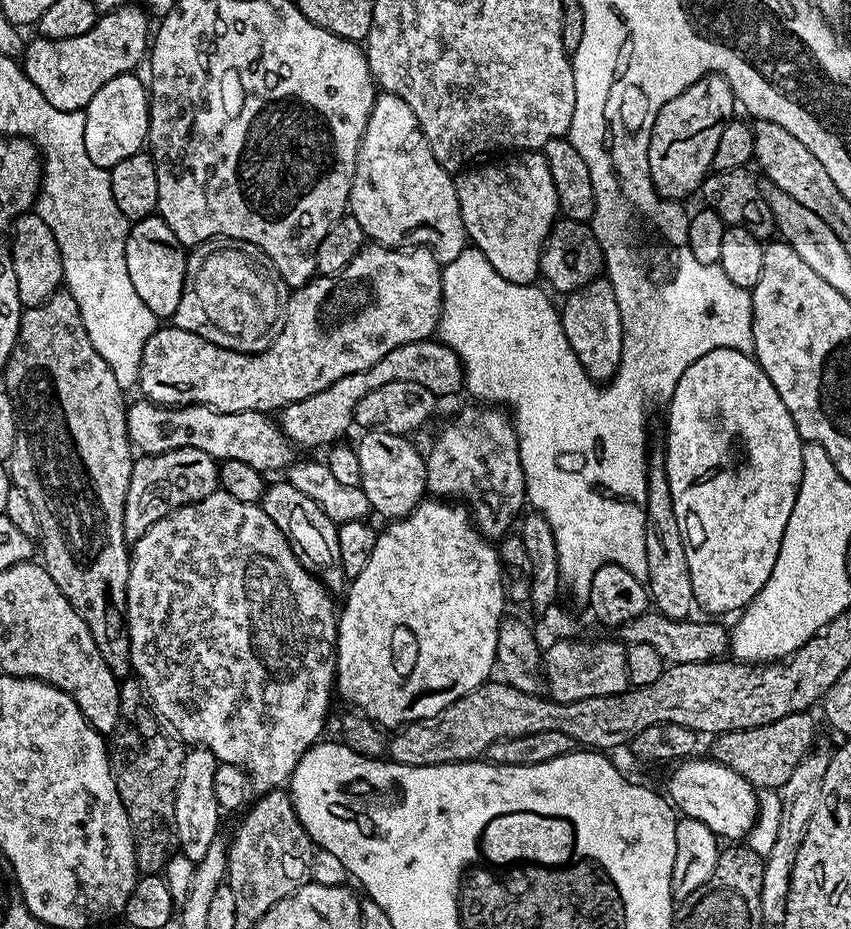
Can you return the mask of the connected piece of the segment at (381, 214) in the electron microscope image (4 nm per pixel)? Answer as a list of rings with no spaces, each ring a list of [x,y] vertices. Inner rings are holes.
[[[381,91],[370,110],[370,118],[358,150],[348,206],[350,214],[358,218],[358,226],[362,226],[365,237],[383,244],[385,248],[426,248],[441,265],[448,266],[454,258],[458,258],[458,254],[462,254],[466,246],[466,233],[453,177],[438,164],[426,134],[419,128],[418,118],[398,94]]]

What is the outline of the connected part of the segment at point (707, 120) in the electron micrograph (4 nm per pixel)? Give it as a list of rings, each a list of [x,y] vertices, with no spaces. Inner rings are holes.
[[[704,76],[686,86],[678,98],[670,98],[658,114],[648,143],[650,178],[656,193],[666,200],[684,202],[693,192],[699,193],[701,184],[708,179],[714,158],[714,149],[722,139],[722,130],[734,118],[738,101],[724,76]]]

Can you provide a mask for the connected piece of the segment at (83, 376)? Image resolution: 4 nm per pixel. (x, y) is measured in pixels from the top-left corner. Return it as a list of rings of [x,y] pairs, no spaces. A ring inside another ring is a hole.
[[[57,290],[45,304],[21,311],[18,338],[2,376],[3,391],[12,399],[16,415],[16,441],[6,467],[14,487],[30,498],[30,506],[38,514],[38,540],[44,543],[42,563],[66,602],[86,622],[102,662],[110,666],[110,674],[127,677],[132,672],[126,619],[130,542],[124,536],[124,507],[126,490],[130,490],[134,445],[128,439],[125,389],[118,386],[118,378],[114,378],[114,370],[110,370],[102,354],[94,350],[78,302],[67,290]]]

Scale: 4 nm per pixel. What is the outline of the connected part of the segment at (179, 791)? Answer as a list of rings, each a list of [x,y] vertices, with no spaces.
[[[192,746],[184,753],[180,781],[176,787],[176,842],[179,851],[190,861],[203,858],[206,850],[217,843],[216,831],[220,828],[222,809],[218,806],[218,798],[214,798],[214,770],[217,766],[216,755],[209,748]]]

